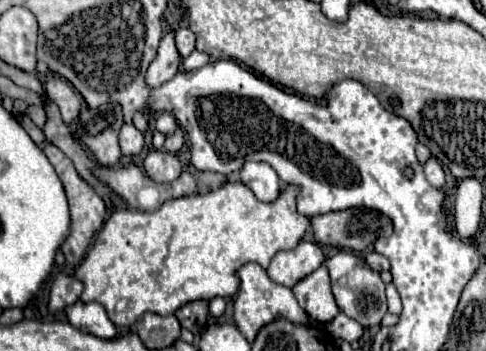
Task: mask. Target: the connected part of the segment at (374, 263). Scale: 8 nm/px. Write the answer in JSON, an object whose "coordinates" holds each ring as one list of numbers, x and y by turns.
{"coordinates":[[375,251,365,257,365,263,369,263,369,267,373,267,375,271,389,271,389,261]]}

